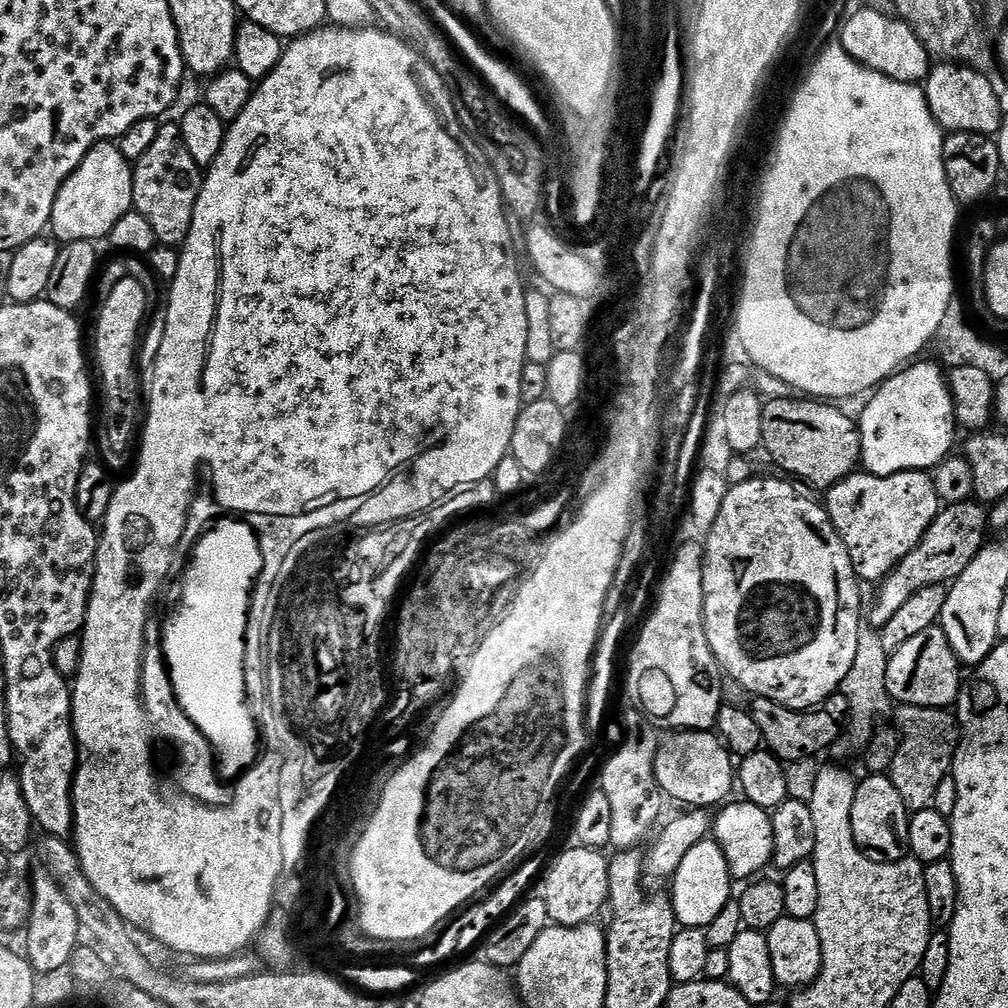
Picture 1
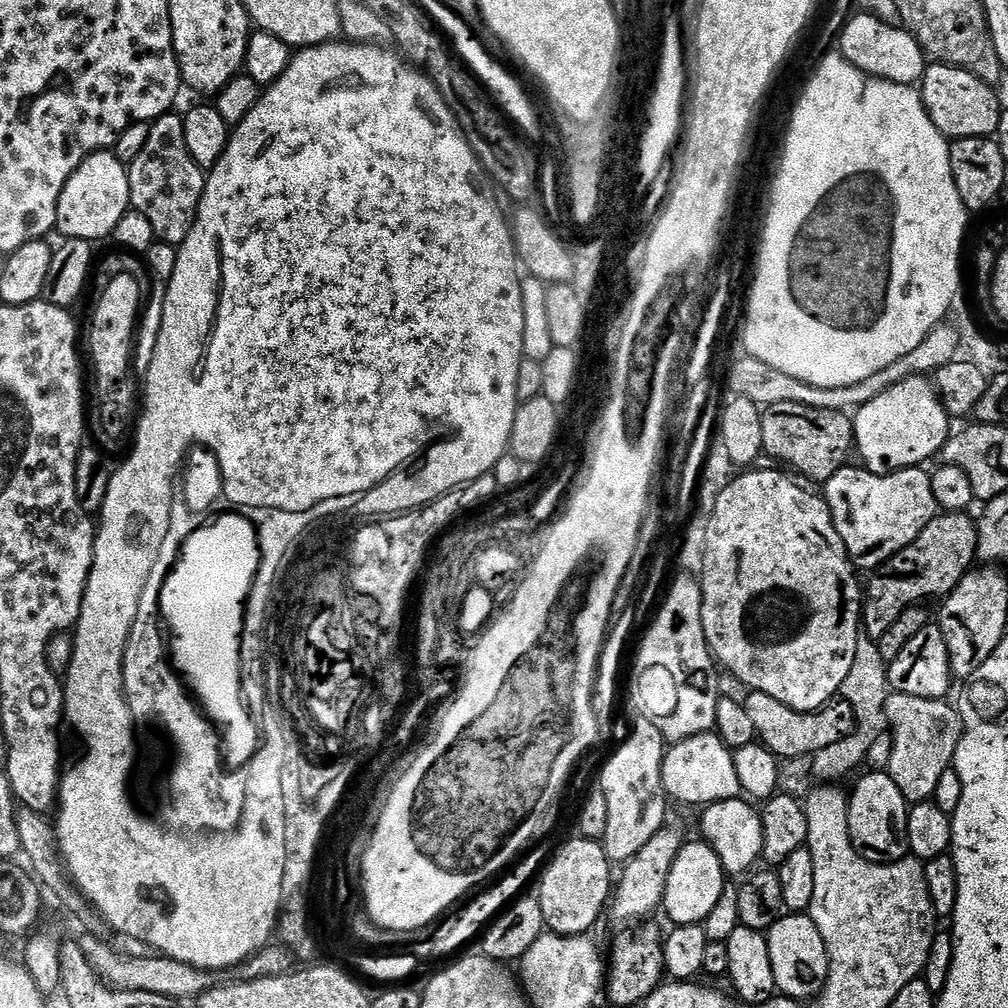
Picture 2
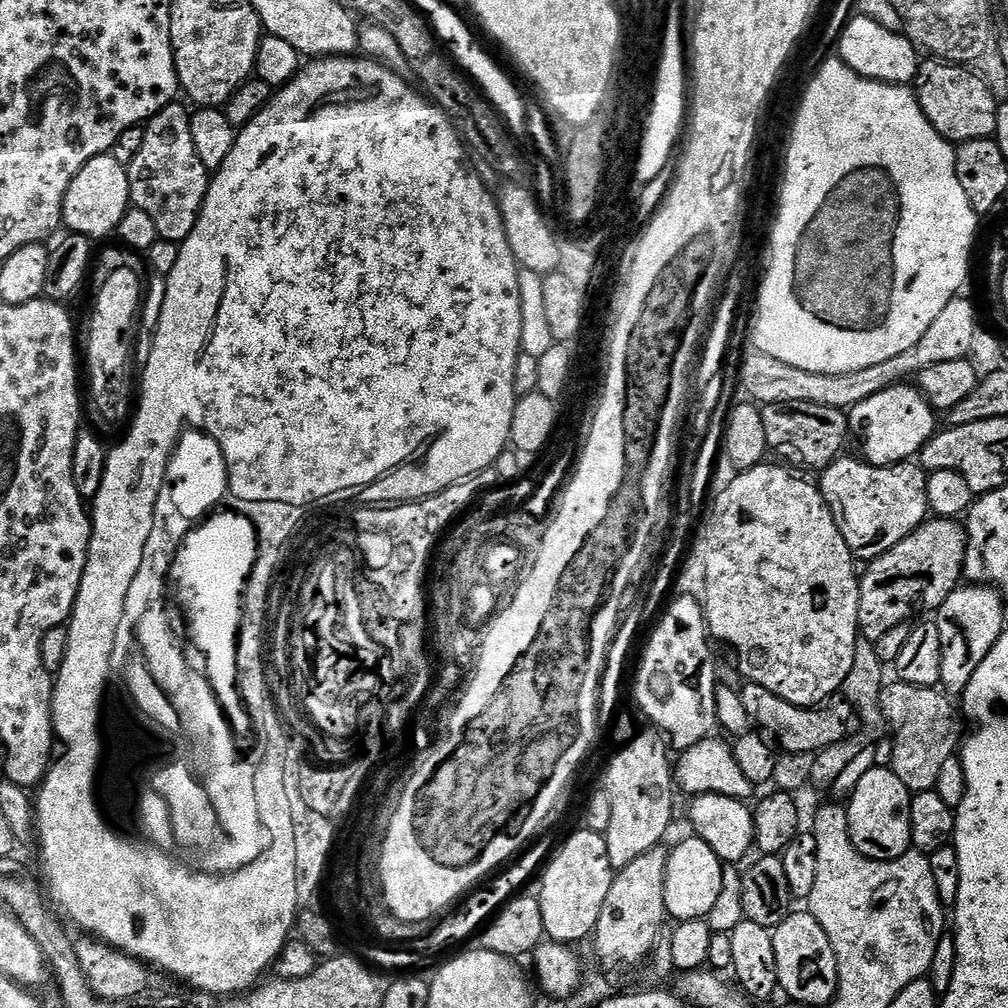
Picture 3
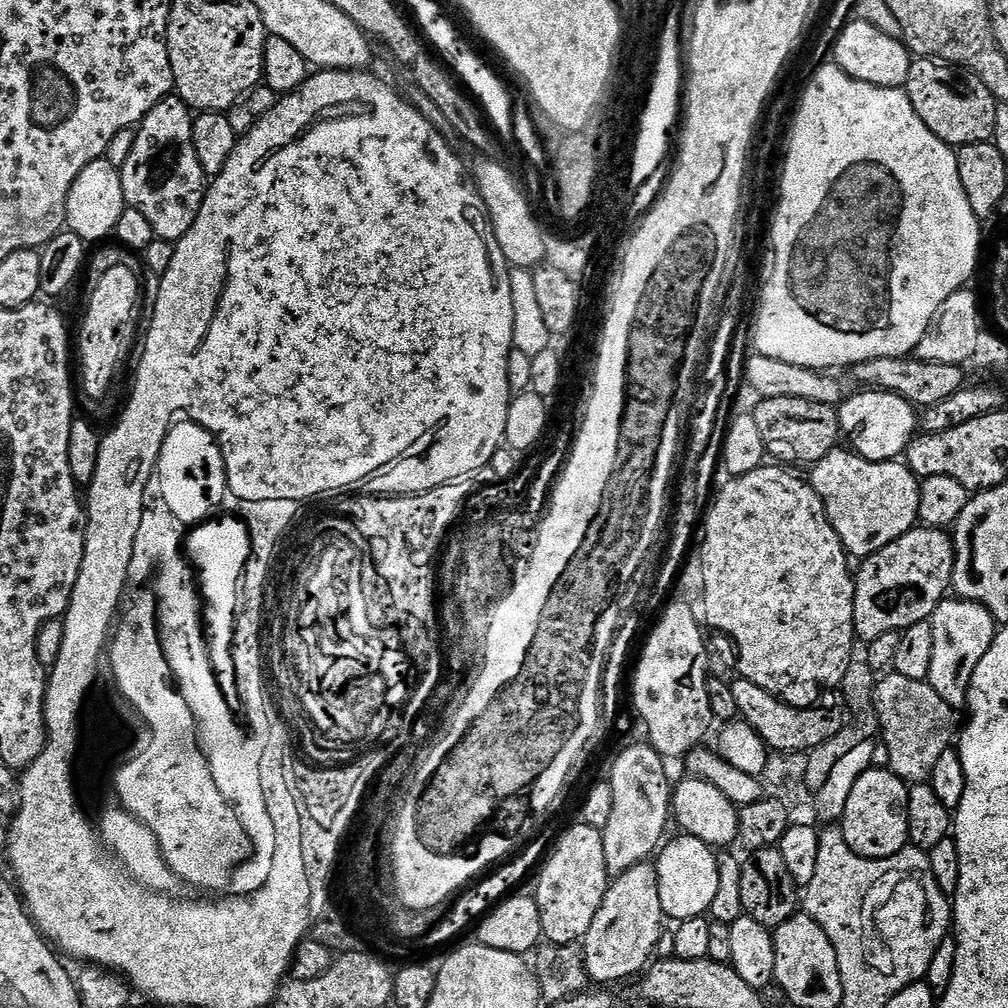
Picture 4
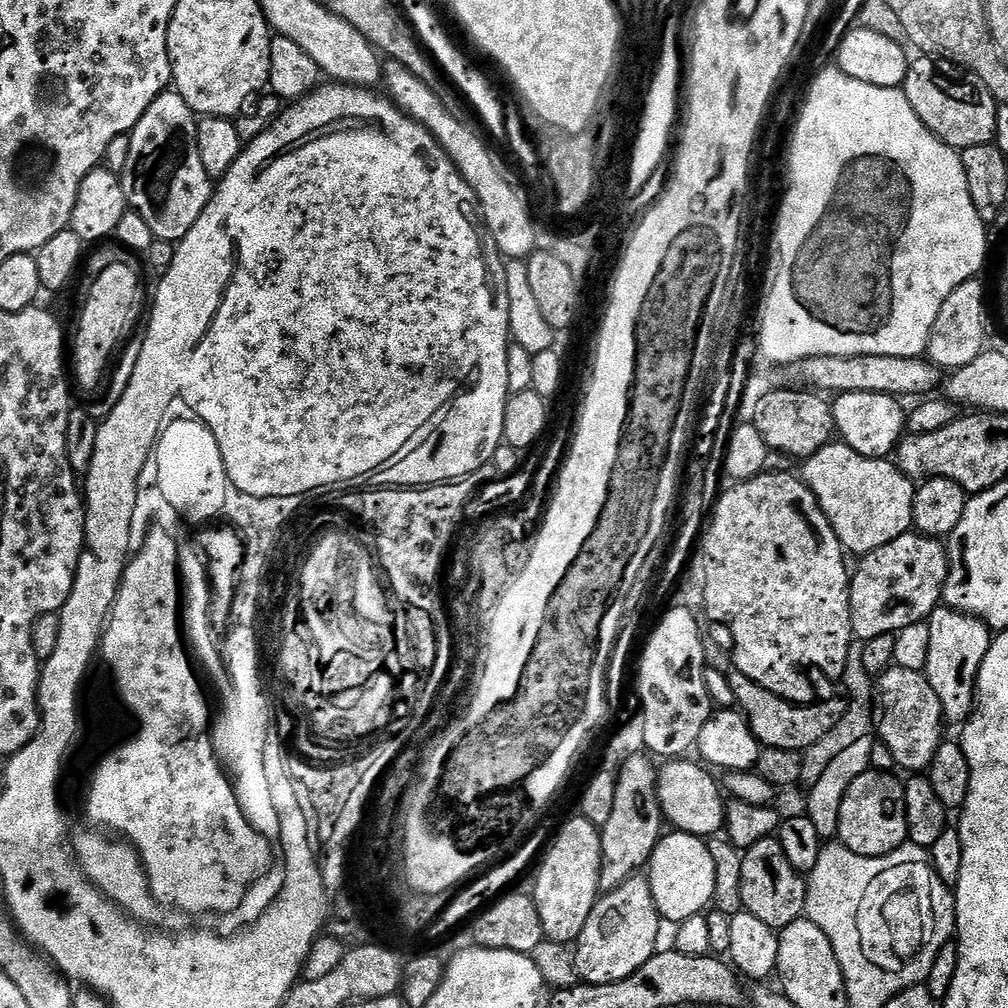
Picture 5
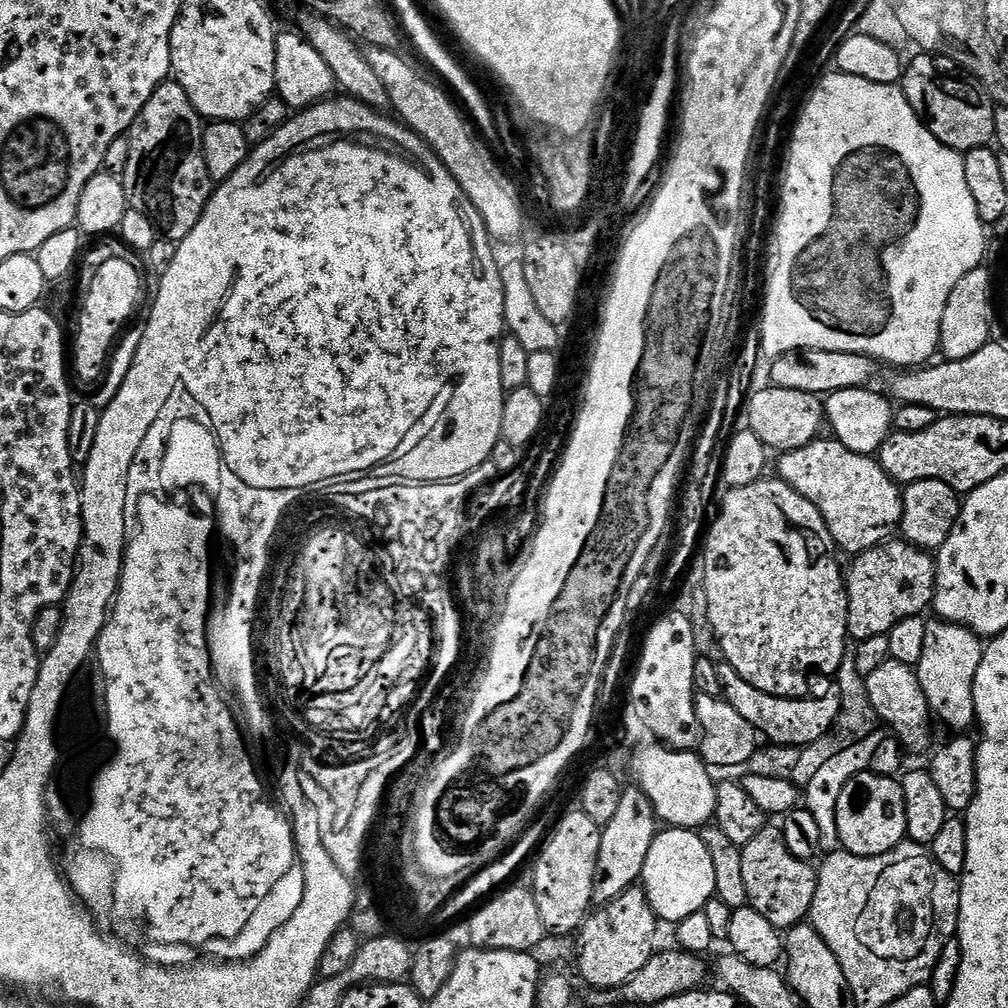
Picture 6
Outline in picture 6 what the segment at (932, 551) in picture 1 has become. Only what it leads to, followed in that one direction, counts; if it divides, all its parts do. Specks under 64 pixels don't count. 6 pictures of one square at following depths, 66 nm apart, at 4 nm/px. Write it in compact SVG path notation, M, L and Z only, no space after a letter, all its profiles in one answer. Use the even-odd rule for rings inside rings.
M892 538L859 553L853 560L845 577L847 628L853 641L887 635L901 620L919 616L931 607L936 589L936 565L935 559L925 549Z

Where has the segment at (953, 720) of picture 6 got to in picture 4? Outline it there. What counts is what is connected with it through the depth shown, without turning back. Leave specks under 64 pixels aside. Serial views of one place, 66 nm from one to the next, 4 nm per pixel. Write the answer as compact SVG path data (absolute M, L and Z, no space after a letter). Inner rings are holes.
M945 598L934 610L930 623L934 634L934 654L930 654L927 682L942 694L953 710L963 709L968 702L968 687L974 678L974 670L978 670L978 662L986 658L986 650L990 650L998 631L998 622L986 606L972 600Z

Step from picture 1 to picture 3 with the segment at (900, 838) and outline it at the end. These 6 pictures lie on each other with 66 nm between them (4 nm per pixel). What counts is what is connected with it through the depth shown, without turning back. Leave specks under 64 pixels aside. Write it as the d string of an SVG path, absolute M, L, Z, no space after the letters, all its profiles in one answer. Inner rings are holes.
M873 767L862 776L862 780L854 786L851 795L847 797L848 810L848 837L852 844L866 858L871 860L897 860L902 858L912 848L912 835L910 834L910 806L913 793L902 786L902 778L892 772L891 767Z

